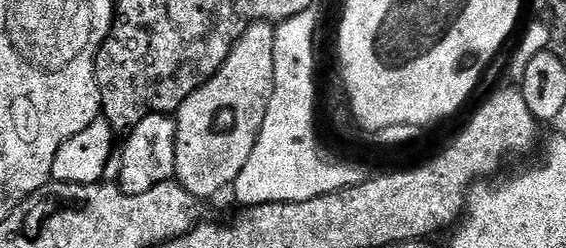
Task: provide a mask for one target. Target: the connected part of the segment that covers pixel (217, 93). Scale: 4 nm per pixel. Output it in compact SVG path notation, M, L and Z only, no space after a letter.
M271 23L251 24L238 38L238 42L230 50L226 62L211 76L202 87L194 90L186 102L174 114L176 122L176 163L175 179L190 194L194 194L202 202L207 196L216 196L223 188L231 189L235 185L242 166L250 158L254 146L258 142L258 134L262 130L262 122L266 122L266 110L270 106L272 87L274 87L274 38L275 27Z

